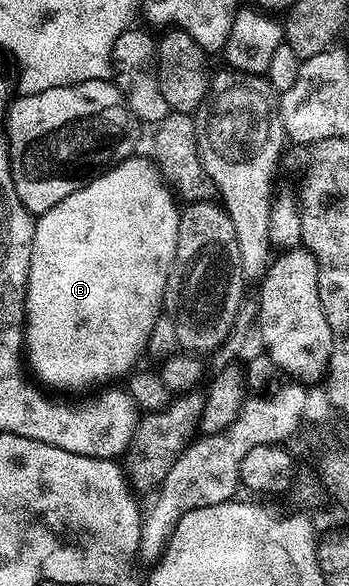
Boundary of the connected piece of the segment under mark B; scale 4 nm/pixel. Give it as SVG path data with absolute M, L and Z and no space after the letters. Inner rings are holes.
M151 158L123 159L121 163L103 171L96 179L91 179L82 189L70 193L54 209L50 209L45 215L36 219L36 232L32 243L32 256L30 257L30 269L28 270L28 301L26 304L26 359L31 370L36 370L35 378L45 384L53 383L56 387L86 387L90 383L104 385L116 378L127 376L137 366L136 363L148 349L150 329L154 329L154 321L162 313L164 305L164 290L168 284L168 274L172 272L174 253L178 245L178 221L180 220L181 208L176 207L177 200L164 176L160 174L159 167Z

